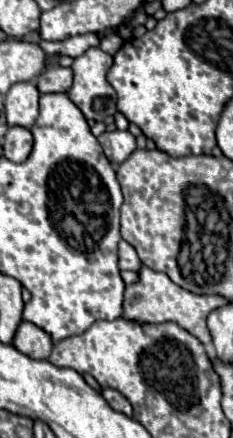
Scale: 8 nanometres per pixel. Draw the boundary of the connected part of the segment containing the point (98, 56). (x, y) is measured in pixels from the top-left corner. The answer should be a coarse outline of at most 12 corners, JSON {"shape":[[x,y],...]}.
{"shape":[[98,46],[74,58],[68,98],[86,120],[116,114],[106,80],[112,56]]}

